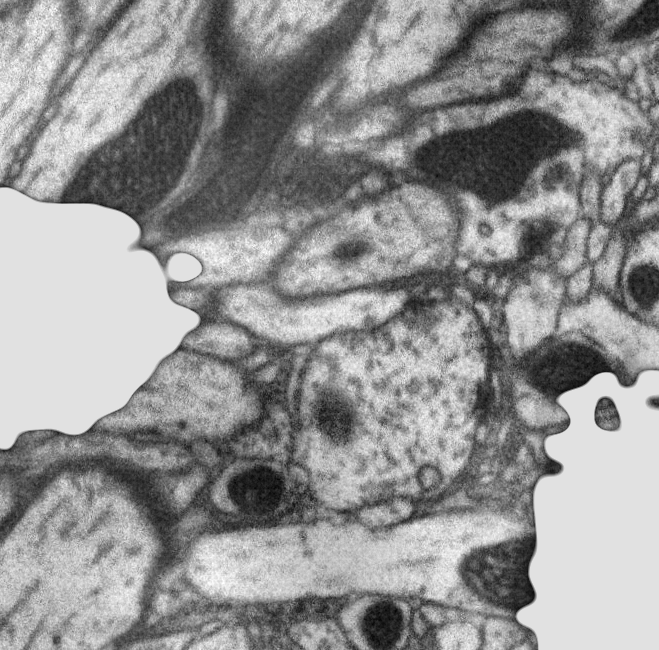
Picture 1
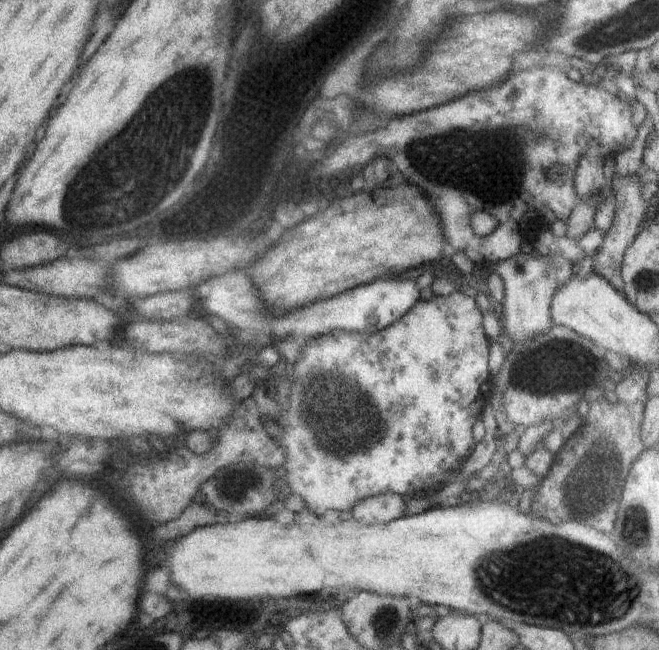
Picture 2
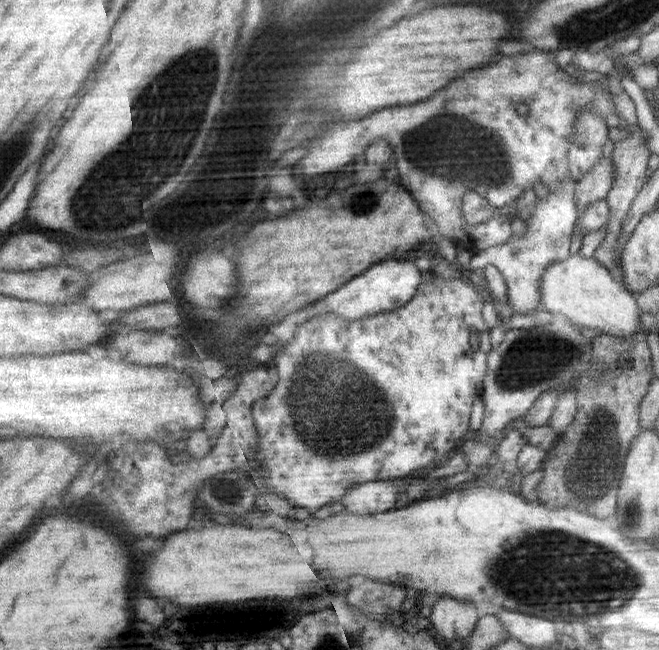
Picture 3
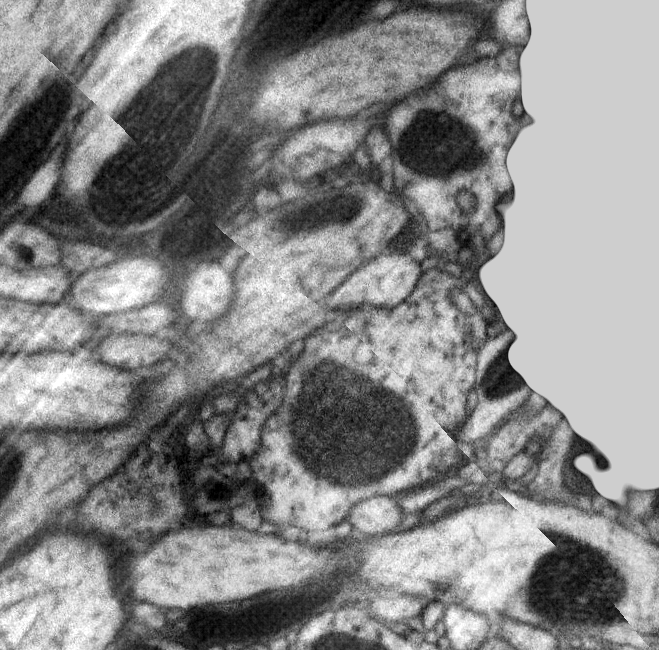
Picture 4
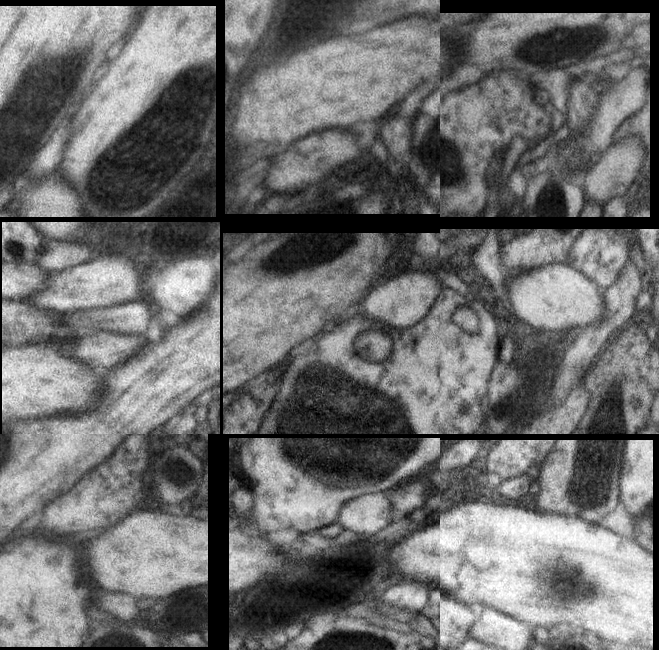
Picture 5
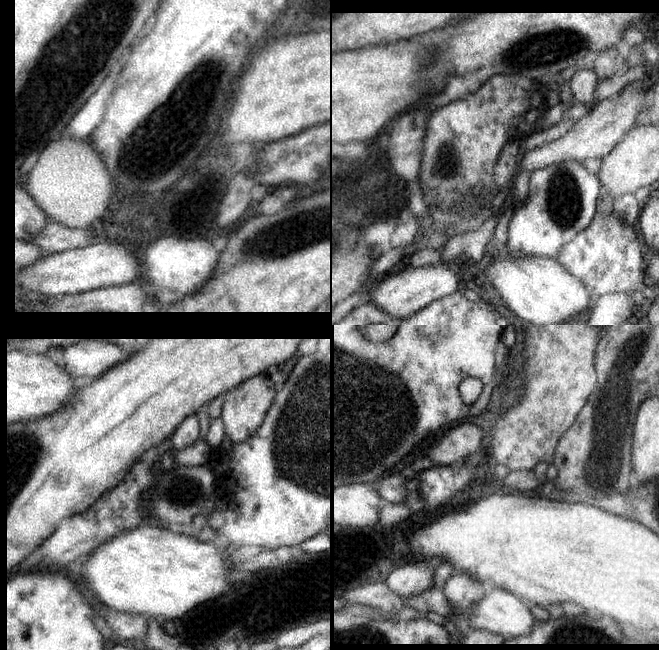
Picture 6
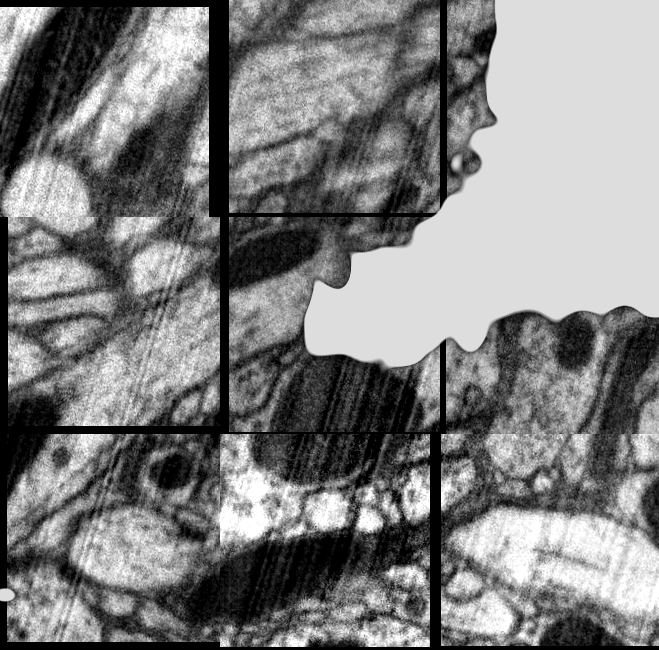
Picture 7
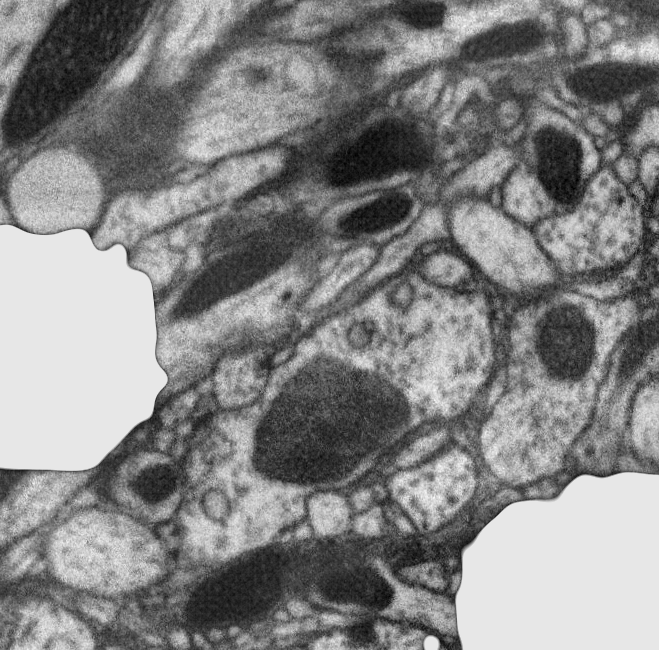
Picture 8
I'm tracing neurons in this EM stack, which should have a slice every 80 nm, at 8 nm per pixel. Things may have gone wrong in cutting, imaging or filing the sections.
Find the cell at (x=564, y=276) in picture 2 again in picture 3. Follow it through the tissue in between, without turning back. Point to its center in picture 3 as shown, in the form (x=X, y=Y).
(x=548, y=233)

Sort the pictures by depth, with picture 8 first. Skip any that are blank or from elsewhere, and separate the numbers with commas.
8, 7, 6, 5, 4, 3, 2, 1

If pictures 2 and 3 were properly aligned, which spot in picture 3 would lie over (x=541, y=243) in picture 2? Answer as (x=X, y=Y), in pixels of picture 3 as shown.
(x=538, y=235)

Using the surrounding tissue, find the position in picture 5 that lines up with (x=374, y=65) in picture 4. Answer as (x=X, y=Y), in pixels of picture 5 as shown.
(x=387, y=70)

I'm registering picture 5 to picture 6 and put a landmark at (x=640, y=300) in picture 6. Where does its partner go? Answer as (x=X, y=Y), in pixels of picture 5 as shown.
(x=638, y=299)

